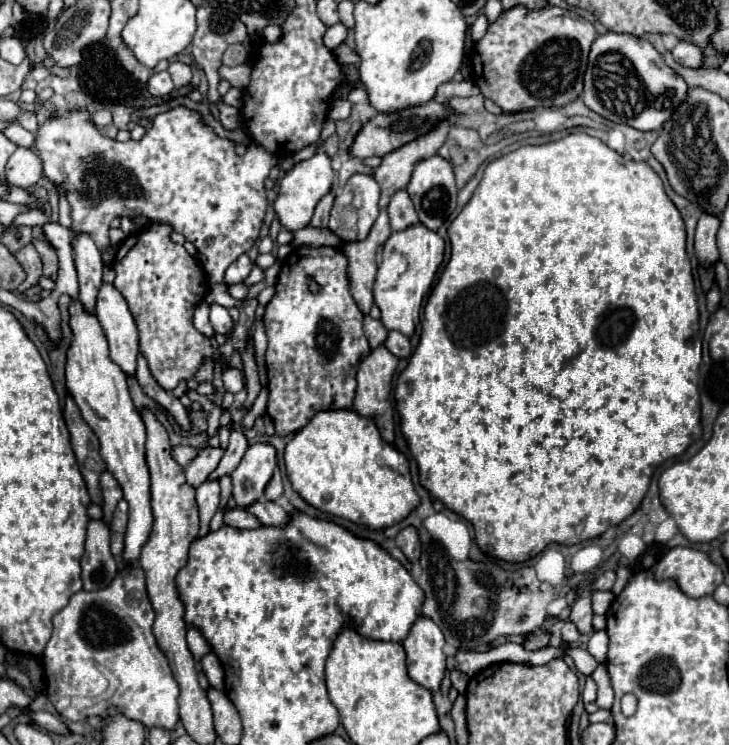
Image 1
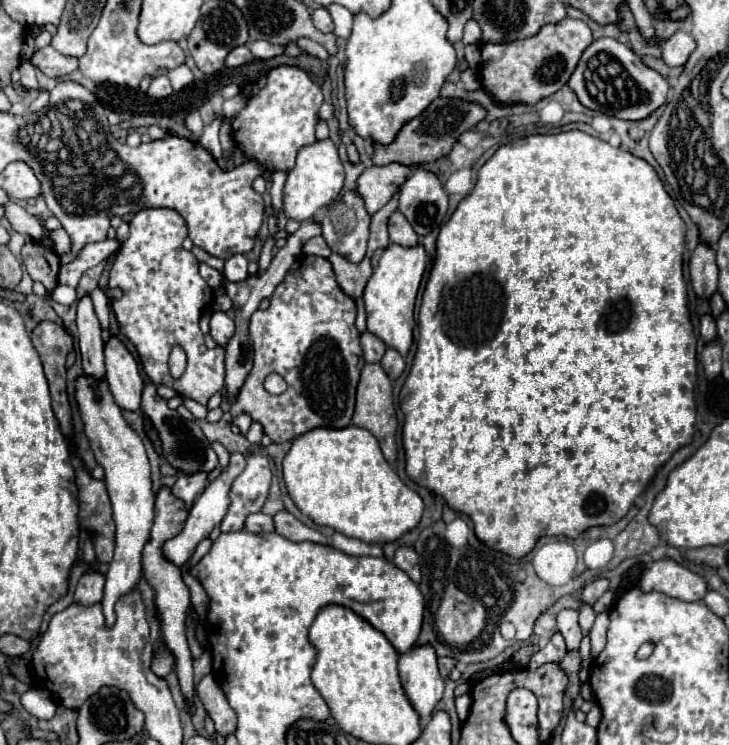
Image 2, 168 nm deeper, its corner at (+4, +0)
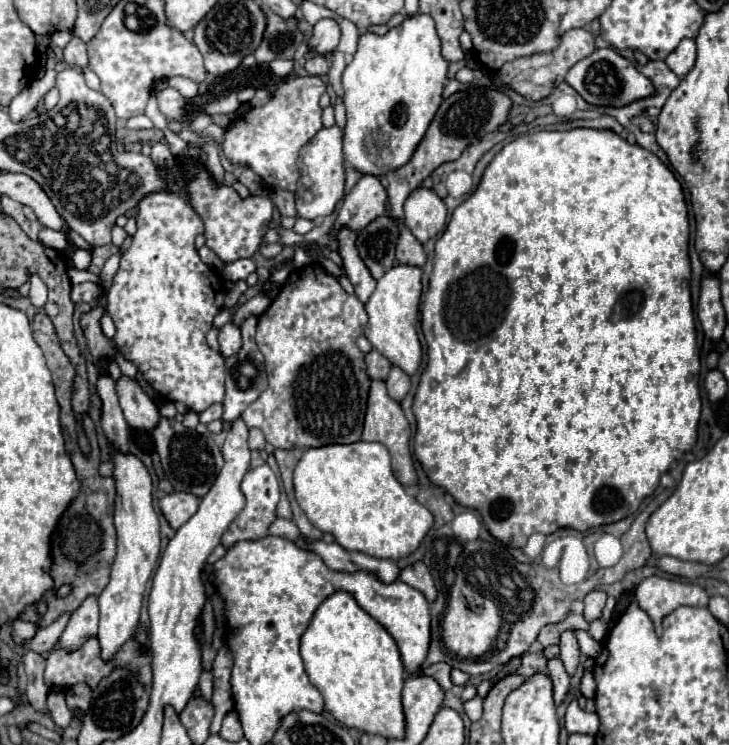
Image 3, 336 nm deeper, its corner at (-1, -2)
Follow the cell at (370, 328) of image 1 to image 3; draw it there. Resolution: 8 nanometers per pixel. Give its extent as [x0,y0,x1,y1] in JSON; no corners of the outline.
[366,350,392,380]

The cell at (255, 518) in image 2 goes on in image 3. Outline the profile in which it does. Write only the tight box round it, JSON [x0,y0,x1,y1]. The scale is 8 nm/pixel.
[270,518,300,540]

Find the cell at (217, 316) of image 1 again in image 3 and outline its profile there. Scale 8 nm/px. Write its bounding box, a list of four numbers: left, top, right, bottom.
[218,322,242,358]

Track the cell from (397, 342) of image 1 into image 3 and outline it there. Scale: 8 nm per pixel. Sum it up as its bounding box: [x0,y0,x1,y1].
[386,366,410,402]

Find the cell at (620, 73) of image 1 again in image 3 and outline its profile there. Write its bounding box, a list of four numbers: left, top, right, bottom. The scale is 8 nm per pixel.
[566,48,654,106]

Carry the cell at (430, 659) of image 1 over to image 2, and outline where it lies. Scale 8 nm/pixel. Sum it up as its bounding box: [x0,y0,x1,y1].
[399,644,443,722]

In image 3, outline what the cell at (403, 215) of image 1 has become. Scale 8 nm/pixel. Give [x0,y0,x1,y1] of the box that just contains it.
[396,228,426,268]

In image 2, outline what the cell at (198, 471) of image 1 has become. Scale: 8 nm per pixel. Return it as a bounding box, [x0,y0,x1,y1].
[173,472,207,506]

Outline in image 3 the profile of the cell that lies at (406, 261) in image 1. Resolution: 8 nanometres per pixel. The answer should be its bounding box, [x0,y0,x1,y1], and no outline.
[364,266,422,376]

